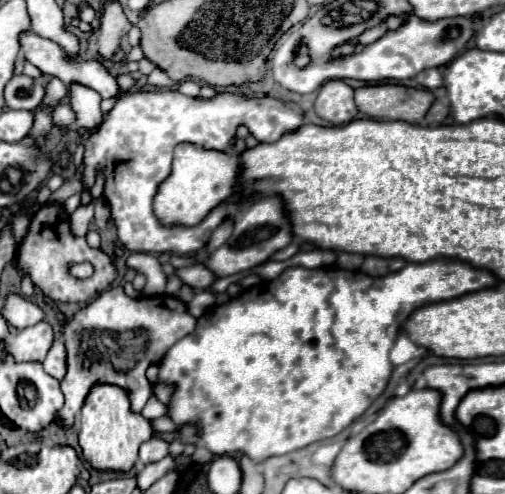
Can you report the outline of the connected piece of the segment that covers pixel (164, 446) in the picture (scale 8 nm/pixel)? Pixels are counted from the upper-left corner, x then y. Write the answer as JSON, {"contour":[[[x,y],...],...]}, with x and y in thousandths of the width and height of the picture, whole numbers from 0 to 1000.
{"contour":[[[303,885],[275,905],[275,933],[283,941],[291,941],[291,937],[303,937],[311,929],[323,929],[331,917],[335,917],[335,897],[315,889],[315,885]]]}

